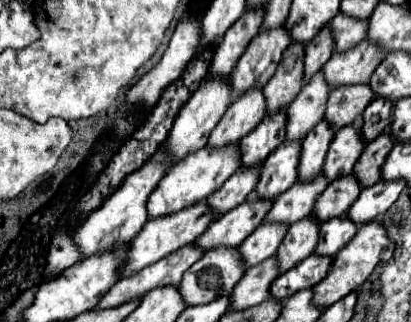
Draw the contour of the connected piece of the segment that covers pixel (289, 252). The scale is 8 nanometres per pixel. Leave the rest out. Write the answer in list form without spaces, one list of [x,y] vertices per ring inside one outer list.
[[[310,217],[302,219],[302,223],[294,223],[294,227],[288,227],[288,233],[274,255],[278,261],[278,271],[286,273],[302,259],[310,257],[314,253],[316,241],[318,241],[318,223],[312,221]]]

